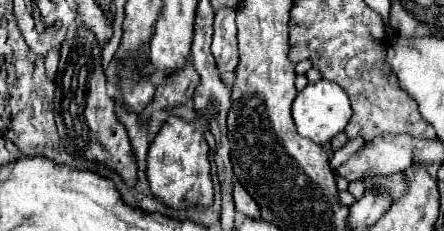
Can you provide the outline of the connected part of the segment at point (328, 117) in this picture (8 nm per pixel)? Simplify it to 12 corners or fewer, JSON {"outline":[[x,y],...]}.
{"outline":[[309,83],[293,101],[297,133],[325,145],[351,119],[339,85]]}

